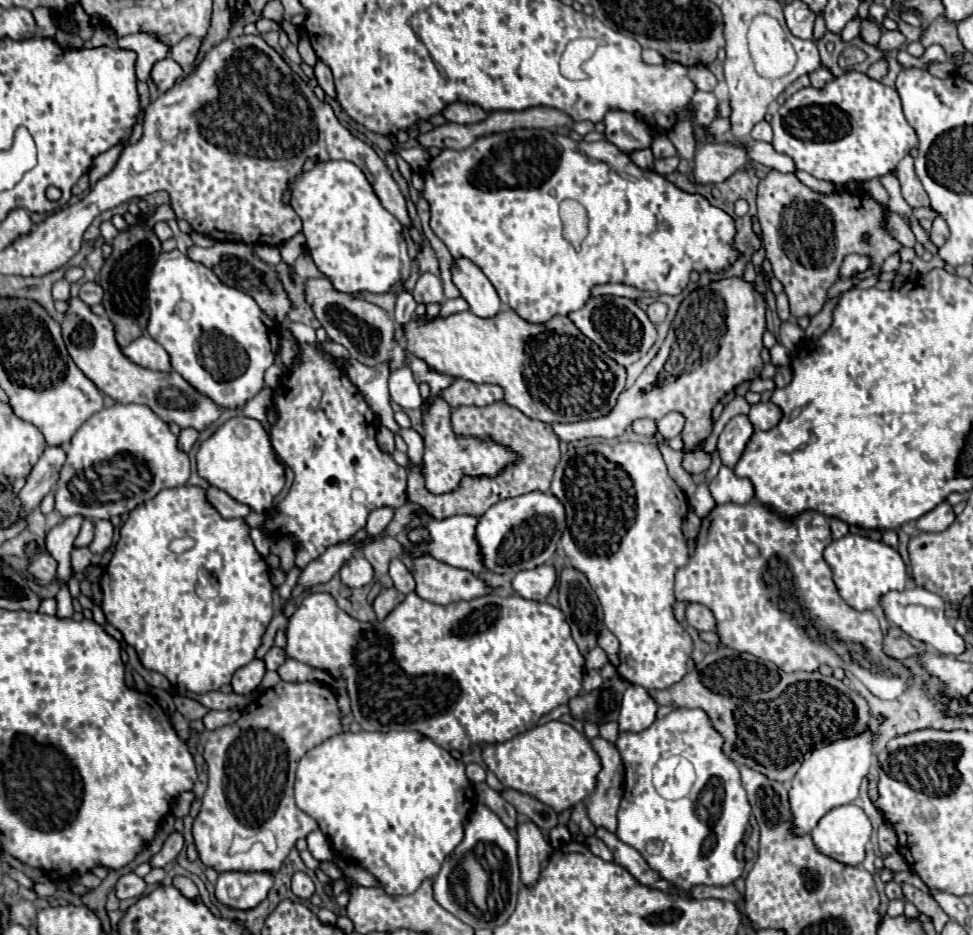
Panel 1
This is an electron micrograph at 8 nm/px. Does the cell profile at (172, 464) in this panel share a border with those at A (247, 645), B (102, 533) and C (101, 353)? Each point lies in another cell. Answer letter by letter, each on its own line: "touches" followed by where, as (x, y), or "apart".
A: touches (156, 494)
B: touches (101, 519)
C: touches (146, 406)

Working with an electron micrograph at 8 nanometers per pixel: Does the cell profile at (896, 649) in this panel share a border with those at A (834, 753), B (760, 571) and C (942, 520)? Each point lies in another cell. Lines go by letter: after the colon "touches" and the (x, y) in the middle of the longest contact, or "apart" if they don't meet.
A: apart
B: touches (886, 653)
C: apart

